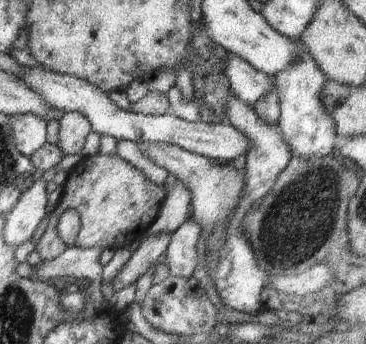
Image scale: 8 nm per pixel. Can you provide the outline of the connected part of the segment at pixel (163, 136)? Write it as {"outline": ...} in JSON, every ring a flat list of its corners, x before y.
{"outline":[[40,66,24,67,22,80,24,80,24,84,28,84,28,88,34,88,36,94,40,92,55,110,62,110,65,113,80,112,88,120,92,132,101,136,113,137,117,141,129,140,136,143,137,146,143,142,172,144,185,149,187,152,198,154,212,162,222,164,232,164,236,158,240,158,242,154,246,156,250,150,250,138,246,134,238,132,230,124,211,124,210,122,202,122,202,120,190,123,176,117,175,114,170,114,170,112,163,116,144,116,143,114,124,111,110,100,108,94,102,93,90,82,70,76,70,74,50,72,50,70,44,70]]}

